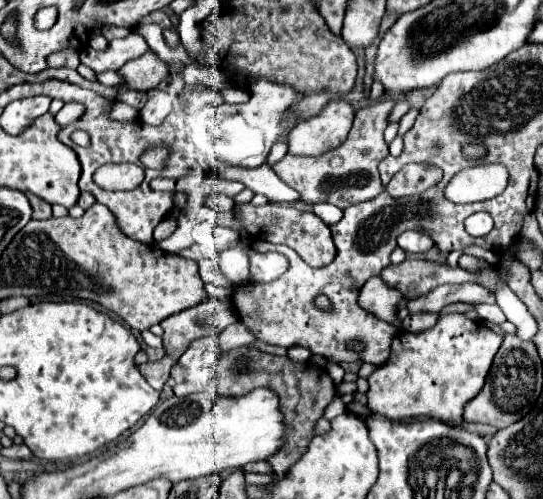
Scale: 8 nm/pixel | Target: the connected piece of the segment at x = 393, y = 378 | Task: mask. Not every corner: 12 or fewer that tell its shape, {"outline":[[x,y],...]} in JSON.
{"outline":[[463,314],[399,332],[367,406],[461,428],[499,334]]}

